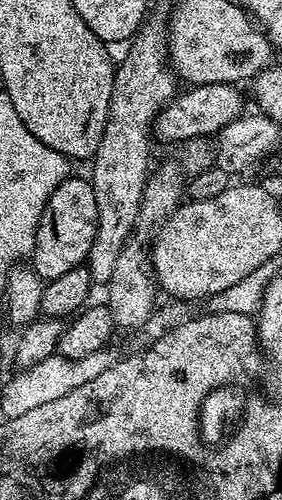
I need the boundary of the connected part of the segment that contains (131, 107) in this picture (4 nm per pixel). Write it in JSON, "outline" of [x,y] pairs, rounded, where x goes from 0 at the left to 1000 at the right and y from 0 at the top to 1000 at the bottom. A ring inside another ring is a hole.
{"outline":[[[578,42],[550,52],[514,50],[450,94],[457,100],[443,104],[440,118],[429,124],[422,118],[408,134],[376,256],[319,324],[319,362],[333,376],[333,400],[348,400],[355,410],[355,446],[305,530],[340,568],[376,568],[404,552],[418,504],[433,504],[475,466],[496,434],[511,368],[532,354],[525,306],[539,300],[543,246],[557,228],[631,186],[631,156],[599,126],[585,56]]]}

